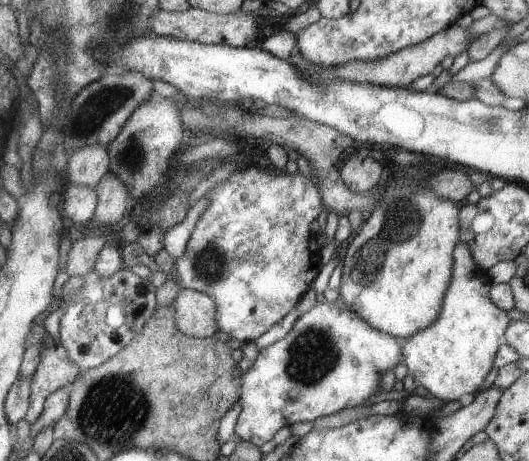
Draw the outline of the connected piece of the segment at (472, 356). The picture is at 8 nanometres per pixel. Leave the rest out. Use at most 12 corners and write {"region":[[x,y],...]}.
{"region":[[456,244],[440,317],[402,346],[423,393],[457,402],[494,367],[511,320]]}

